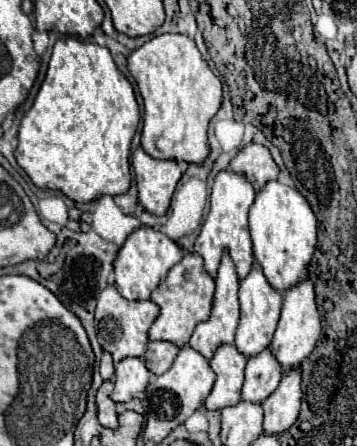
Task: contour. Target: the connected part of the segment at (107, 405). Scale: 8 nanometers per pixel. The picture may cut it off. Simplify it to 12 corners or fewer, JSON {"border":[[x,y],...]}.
{"border":[[105,381],[95,393],[97,419],[115,429],[117,411],[109,399],[113,383]]}

